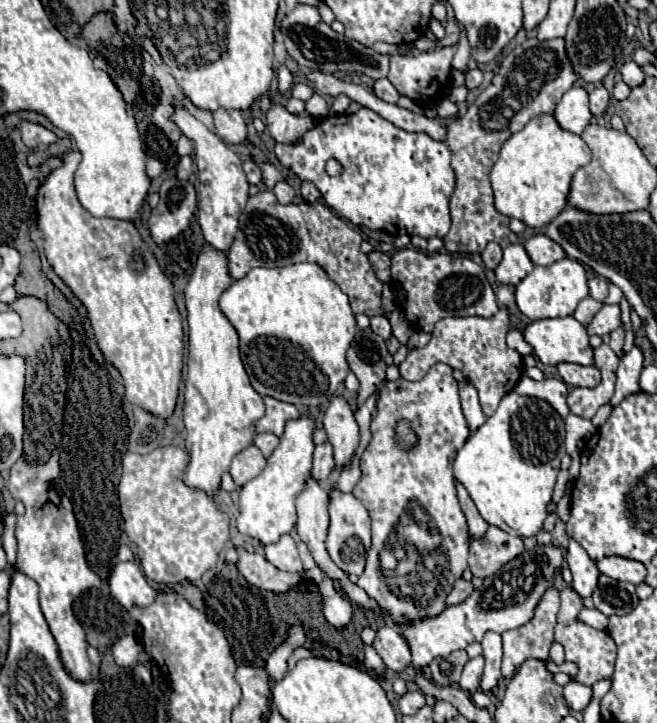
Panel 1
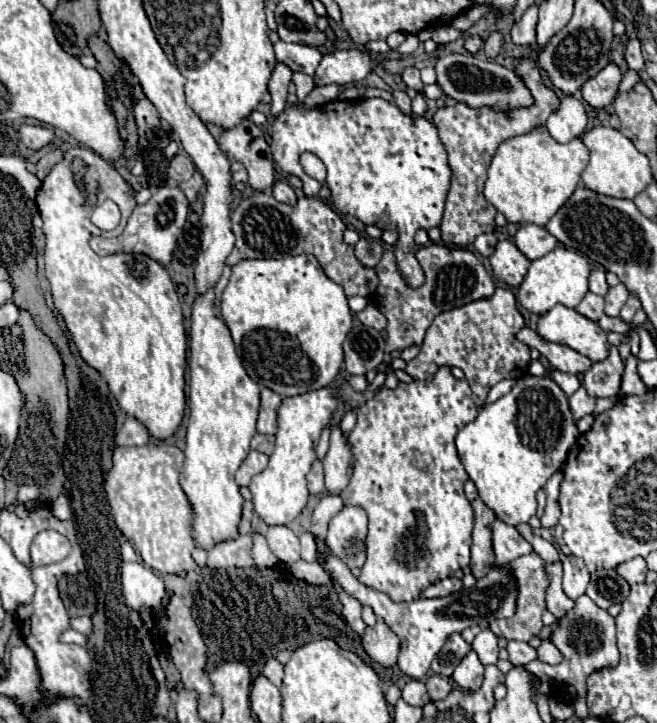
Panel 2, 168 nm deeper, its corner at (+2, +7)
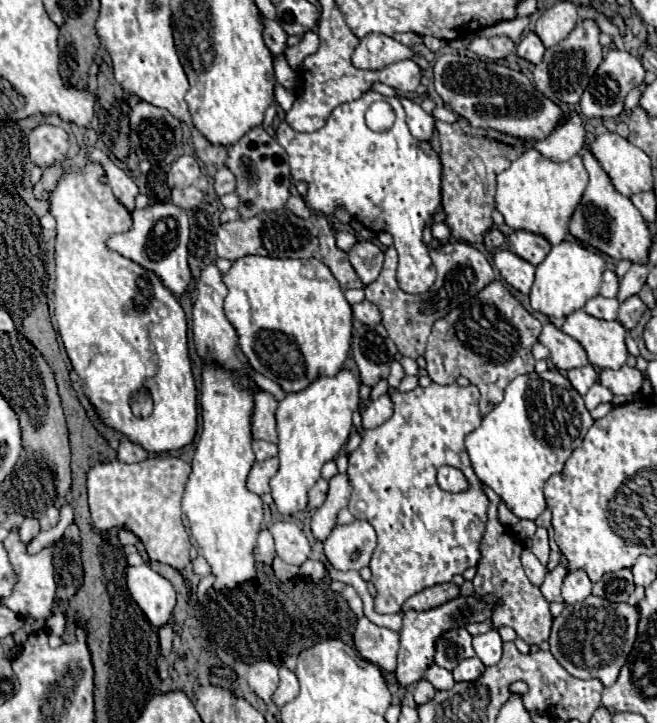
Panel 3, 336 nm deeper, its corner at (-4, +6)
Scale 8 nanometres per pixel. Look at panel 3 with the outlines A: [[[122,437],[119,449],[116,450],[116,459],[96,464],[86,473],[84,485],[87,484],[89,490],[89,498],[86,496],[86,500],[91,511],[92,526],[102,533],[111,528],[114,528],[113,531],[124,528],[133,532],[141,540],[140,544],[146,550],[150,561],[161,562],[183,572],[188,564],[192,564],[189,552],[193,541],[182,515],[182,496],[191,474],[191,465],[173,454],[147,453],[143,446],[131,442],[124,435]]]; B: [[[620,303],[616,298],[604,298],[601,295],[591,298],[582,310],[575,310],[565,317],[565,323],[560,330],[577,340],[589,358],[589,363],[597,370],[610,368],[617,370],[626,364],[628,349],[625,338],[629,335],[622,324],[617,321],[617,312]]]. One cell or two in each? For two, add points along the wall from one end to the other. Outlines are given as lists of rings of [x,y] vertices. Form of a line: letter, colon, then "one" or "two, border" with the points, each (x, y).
A: two, border (151, 454), (133, 463), (116, 459)
B: two, border (582, 310), (594, 317), (615, 320)

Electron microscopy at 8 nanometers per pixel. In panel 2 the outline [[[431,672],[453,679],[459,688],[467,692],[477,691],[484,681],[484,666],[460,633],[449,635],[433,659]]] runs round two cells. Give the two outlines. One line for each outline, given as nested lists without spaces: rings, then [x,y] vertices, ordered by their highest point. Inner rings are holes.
[[[452,633],[433,659],[431,672],[450,678],[453,670],[470,651],[472,651],[471,644],[467,644],[460,633]]]
[[[470,651],[463,658],[450,677],[453,681],[467,692],[477,691],[484,681],[484,666],[479,661],[479,656],[475,651]]]

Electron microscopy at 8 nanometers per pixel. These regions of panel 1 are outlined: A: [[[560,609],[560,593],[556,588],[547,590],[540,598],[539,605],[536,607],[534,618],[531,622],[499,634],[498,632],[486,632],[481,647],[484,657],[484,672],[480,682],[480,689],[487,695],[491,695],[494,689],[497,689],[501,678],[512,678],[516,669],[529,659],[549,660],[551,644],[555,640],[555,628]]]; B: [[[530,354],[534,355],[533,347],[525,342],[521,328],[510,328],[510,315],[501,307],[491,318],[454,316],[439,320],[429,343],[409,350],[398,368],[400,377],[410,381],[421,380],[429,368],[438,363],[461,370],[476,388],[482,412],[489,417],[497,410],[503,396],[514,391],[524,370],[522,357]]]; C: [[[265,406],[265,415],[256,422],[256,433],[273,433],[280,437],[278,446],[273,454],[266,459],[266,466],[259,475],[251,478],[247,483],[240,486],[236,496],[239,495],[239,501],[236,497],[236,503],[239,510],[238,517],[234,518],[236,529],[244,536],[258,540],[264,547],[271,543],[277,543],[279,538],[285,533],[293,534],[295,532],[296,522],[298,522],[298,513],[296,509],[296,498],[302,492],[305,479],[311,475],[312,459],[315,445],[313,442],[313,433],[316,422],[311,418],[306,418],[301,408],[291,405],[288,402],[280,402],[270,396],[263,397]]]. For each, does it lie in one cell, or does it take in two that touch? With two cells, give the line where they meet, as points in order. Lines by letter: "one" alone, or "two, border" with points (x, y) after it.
A: two, border (501, 634), (503, 653), (501, 659), (502, 677)
B: two, border (510, 328), (505, 334), (505, 342), (522, 356)
C: two, border (303, 415), (292, 418), (284, 426), (280, 437)

